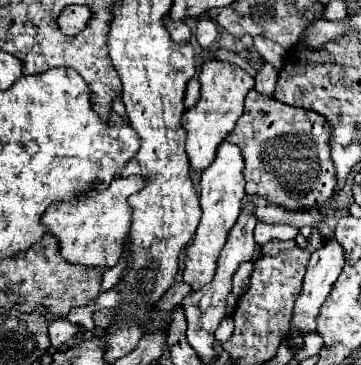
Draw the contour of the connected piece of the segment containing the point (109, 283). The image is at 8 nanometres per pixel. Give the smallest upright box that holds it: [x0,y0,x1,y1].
[101,259,126,292]

